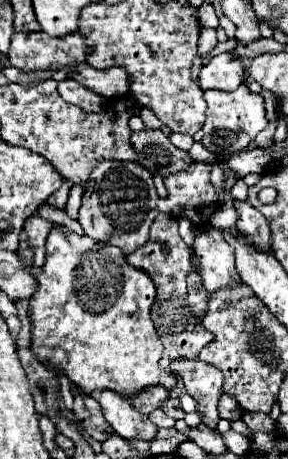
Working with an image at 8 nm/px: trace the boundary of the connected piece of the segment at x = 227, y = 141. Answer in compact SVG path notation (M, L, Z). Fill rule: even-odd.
M243 82L233 92L221 92L221 90L205 90L203 92L207 100L207 120L203 124L203 146L211 150L217 158L229 158L249 146L249 142L267 126L265 118L265 102L261 94L255 94L249 90L249 84Z

